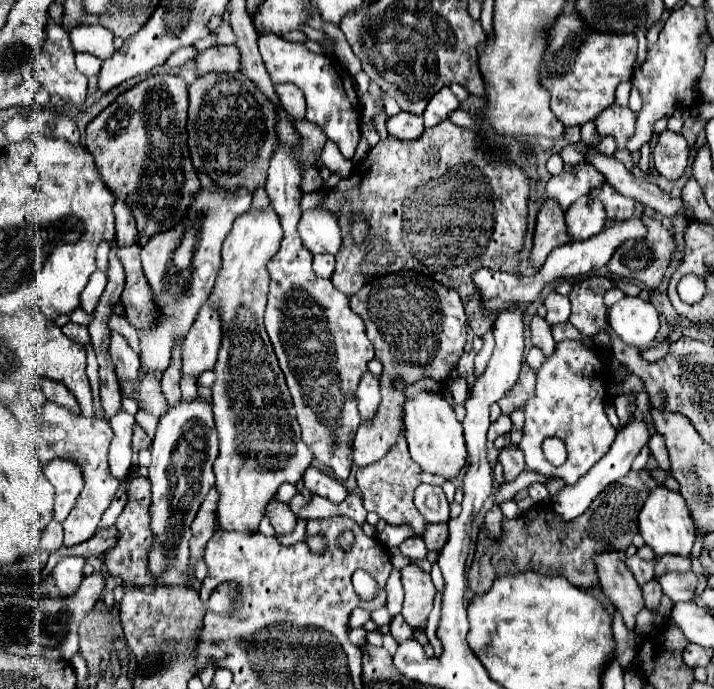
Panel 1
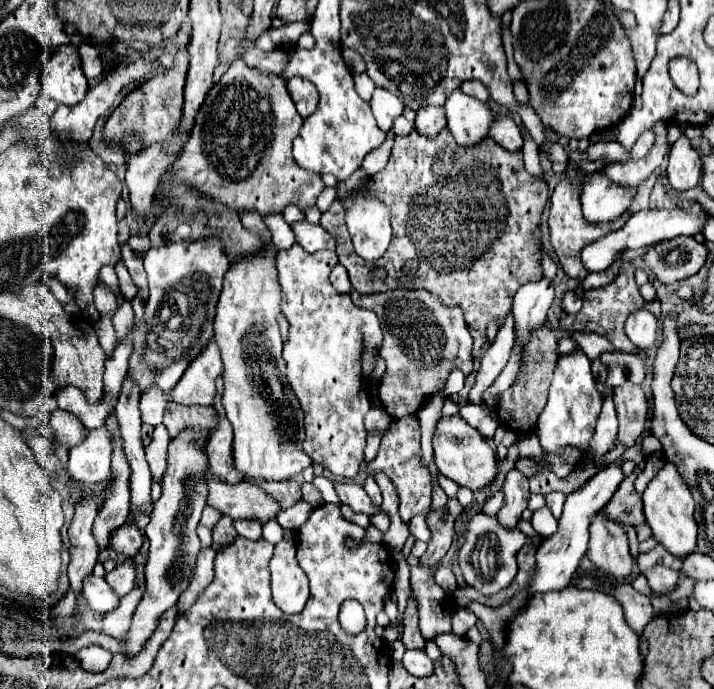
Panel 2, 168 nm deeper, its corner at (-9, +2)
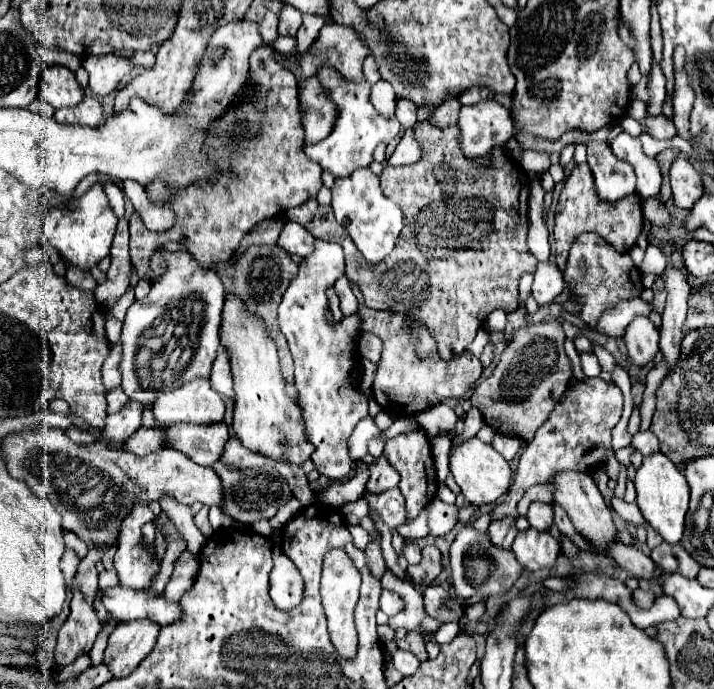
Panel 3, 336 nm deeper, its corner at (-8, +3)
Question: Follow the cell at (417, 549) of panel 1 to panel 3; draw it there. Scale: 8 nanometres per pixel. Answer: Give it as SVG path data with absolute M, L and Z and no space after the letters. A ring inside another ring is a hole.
M409 541L409 543L405 545L405 549L403 549L403 555L405 555L405 559L407 559L409 563L417 563L417 561L421 559L421 547L419 547L417 543Z

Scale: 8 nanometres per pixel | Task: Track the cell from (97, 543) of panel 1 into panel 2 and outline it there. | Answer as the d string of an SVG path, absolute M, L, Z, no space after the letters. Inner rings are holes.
M124 524L110 538L110 546L118 554L124 554L124 556L136 556L140 552L142 544L144 544L144 534L134 524Z

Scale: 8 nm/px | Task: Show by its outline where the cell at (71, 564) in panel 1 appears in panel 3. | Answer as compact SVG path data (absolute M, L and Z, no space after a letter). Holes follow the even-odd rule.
M119 585L103 589L101 603L109 611L109 615L117 621L131 621L145 617L163 627L163 625L171 625L181 617L179 605L165 601L163 595L153 591L125 589Z

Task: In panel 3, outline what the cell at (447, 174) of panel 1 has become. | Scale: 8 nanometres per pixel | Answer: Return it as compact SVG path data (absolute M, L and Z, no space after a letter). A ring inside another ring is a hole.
M429 121L415 123L415 139L421 145L421 159L413 165L403 167L385 167L381 173L381 191L385 197L395 201L405 221L397 245L391 251L391 255L375 265L369 265L365 257L361 257L359 249L353 245L349 233L335 221L331 207L319 207L315 213L315 219L307 225L309 233L313 233L317 239L329 239L343 247L345 251L345 275L351 283L357 283L365 305L373 309L385 309L385 311L399 311L411 317L417 317L423 325L429 327L429 331L437 339L437 351L441 359L449 361L453 355L459 355L467 349L467 345L473 341L479 325L483 325L485 317L495 311L515 311L517 309L517 285L523 273L535 273L537 259L529 253L525 245L527 235L527 209L529 209L529 175L523 171L523 167L503 149L493 147L491 149L491 163L479 165L463 155L459 143L459 126L452 125L445 129L437 129L435 125L429 125ZM419 217L443 217L443 225L435 225L435 243L429 245L429 239L425 243L425 219ZM459 217L465 217L459 225ZM417 219L417 221L411 221ZM439 229L445 233L445 241L439 241Z

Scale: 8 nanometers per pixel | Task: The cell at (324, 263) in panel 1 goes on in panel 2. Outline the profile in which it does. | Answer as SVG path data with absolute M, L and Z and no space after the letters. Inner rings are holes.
M340 264L332 270L330 282L332 282L332 286L334 286L340 294L350 294L350 290L352 290L350 280L348 280L348 272L346 272L346 268L340 266Z

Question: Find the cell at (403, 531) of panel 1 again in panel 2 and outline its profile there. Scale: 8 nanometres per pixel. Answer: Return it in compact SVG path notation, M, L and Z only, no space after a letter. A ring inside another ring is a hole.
M418 514L418 516L412 518L412 522L410 522L410 532L412 532L418 540L424 540L424 542L430 540L430 528L426 526L426 514Z

